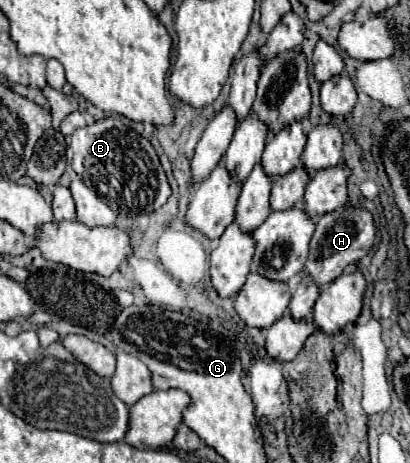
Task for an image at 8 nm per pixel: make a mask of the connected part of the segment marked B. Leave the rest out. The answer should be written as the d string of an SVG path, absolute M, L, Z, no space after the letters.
M106 117L76 129L72 133L68 153L72 155L72 169L84 185L120 217L134 219L146 211L152 213L160 209L172 193L150 141L116 117Z

